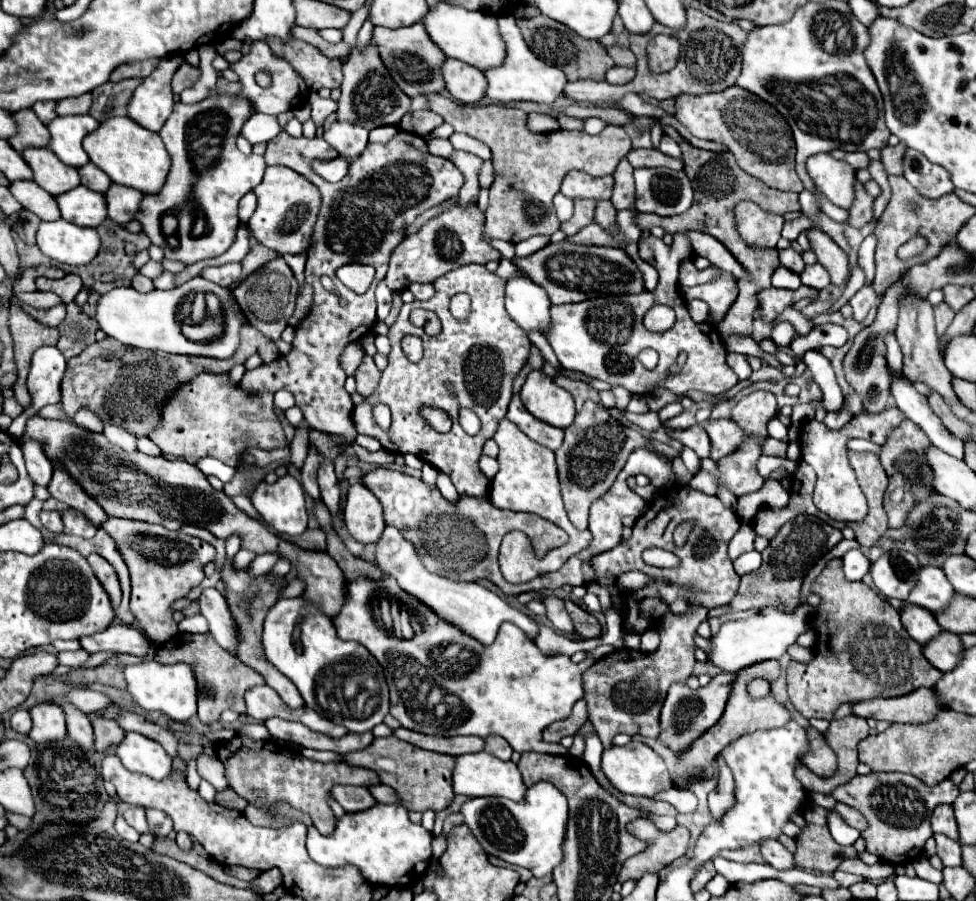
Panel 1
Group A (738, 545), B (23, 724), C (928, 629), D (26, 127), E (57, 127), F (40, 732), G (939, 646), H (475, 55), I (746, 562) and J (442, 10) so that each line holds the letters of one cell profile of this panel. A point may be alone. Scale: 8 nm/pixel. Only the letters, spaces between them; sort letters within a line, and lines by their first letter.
A
B
C
D
E
F
G
H J
I

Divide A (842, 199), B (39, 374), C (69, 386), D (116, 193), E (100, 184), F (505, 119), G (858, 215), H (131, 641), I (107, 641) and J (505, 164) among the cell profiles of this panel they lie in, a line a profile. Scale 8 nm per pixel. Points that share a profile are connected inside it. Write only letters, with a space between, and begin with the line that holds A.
A
B
C
D
E
F J
G
H I

